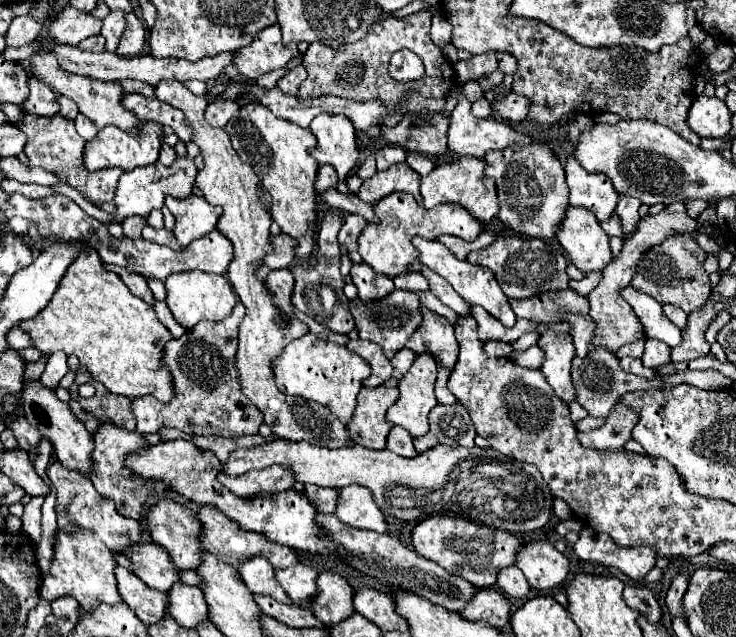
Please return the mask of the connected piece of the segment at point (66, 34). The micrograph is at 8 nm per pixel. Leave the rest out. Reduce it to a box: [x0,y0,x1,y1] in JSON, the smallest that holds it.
[45,6,101,46]

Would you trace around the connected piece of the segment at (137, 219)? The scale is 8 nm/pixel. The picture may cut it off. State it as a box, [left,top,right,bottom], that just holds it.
[123,216,147,238]

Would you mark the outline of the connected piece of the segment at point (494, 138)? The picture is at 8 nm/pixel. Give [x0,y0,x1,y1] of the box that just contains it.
[449,84,543,158]

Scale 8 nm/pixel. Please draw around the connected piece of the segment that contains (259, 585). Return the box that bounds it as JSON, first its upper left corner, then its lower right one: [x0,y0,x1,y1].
[237,556,291,604]

